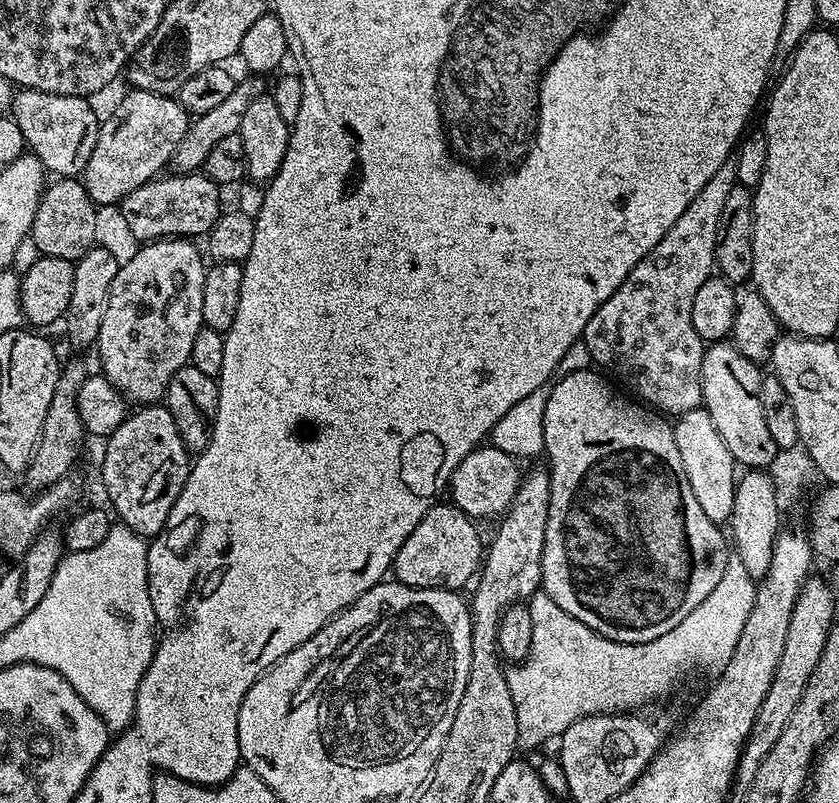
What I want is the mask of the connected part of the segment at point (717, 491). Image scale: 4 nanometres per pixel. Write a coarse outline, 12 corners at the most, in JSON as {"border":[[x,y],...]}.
{"border":[[702,406],[675,417],[682,470],[727,525],[738,465]]}

